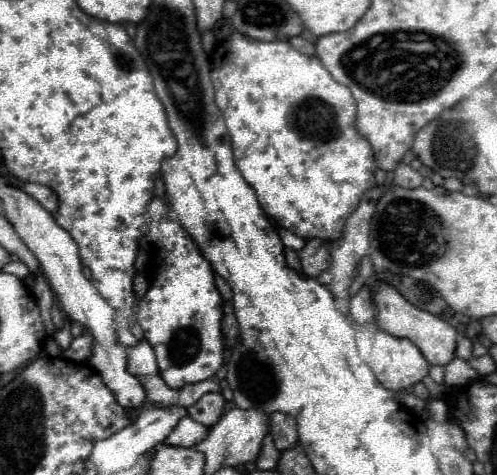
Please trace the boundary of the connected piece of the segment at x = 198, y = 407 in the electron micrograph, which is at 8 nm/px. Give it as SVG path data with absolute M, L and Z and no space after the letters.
M209 393L209 395L203 395L193 407L189 407L187 415L205 427L213 427L213 423L217 423L217 419L223 415L223 411L225 411L223 395Z

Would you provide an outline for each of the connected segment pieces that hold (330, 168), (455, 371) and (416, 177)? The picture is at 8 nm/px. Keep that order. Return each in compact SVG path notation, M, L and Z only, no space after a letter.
M231 33L229 39L221 41L219 47L217 47L217 53L213 55L213 69L211 69L211 79L213 79L213 87L215 87L215 103L219 107L219 111L223 113L223 119L225 119L225 125L229 129L229 135L231 135L231 141L233 141L233 155L235 155L235 163L237 163L237 169L241 171L243 179L255 189L257 193L257 199L263 207L263 211L273 217L277 221L277 225L283 225L283 229L303 237L303 239L311 239L311 237L319 237L319 239L325 239L325 241L333 241L341 235L343 231L343 225L345 225L345 219L351 211L355 211L361 195L375 185L375 157L373 157L373 151L371 151L371 145L367 143L365 137L361 137L357 131L355 131L355 113L356 119L359 117L359 109L357 109L357 103L349 91L349 87L337 83L329 71L321 65L321 61L317 57L309 57L309 55L303 55L299 51L295 51L287 41L253 41L253 39L247 39L239 33Z
M453 359L451 363L445 365L445 385L449 385L449 387L465 387L473 379L477 379L477 371L471 369L467 361Z
M399 163L397 169L393 171L393 183L395 183L397 187L403 187L403 189L417 189L417 187L421 187L423 177L421 177L419 171L411 169L409 165Z

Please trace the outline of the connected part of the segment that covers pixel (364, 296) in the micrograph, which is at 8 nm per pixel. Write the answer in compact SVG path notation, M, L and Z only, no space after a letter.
M365 287L361 291L351 299L351 317L353 317L355 323L365 325L365 323L369 323L375 317L375 305L371 301L369 287Z

